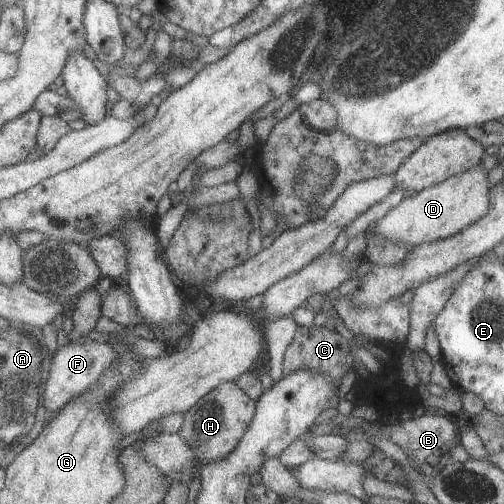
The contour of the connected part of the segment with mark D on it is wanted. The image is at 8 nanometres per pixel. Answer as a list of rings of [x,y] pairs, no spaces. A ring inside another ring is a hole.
[[[479,162],[469,170],[461,171],[443,182],[402,198],[397,206],[369,224],[367,231],[373,231],[391,242],[407,243],[411,246],[432,243],[434,240],[453,236],[488,211],[489,189],[487,171]]]

